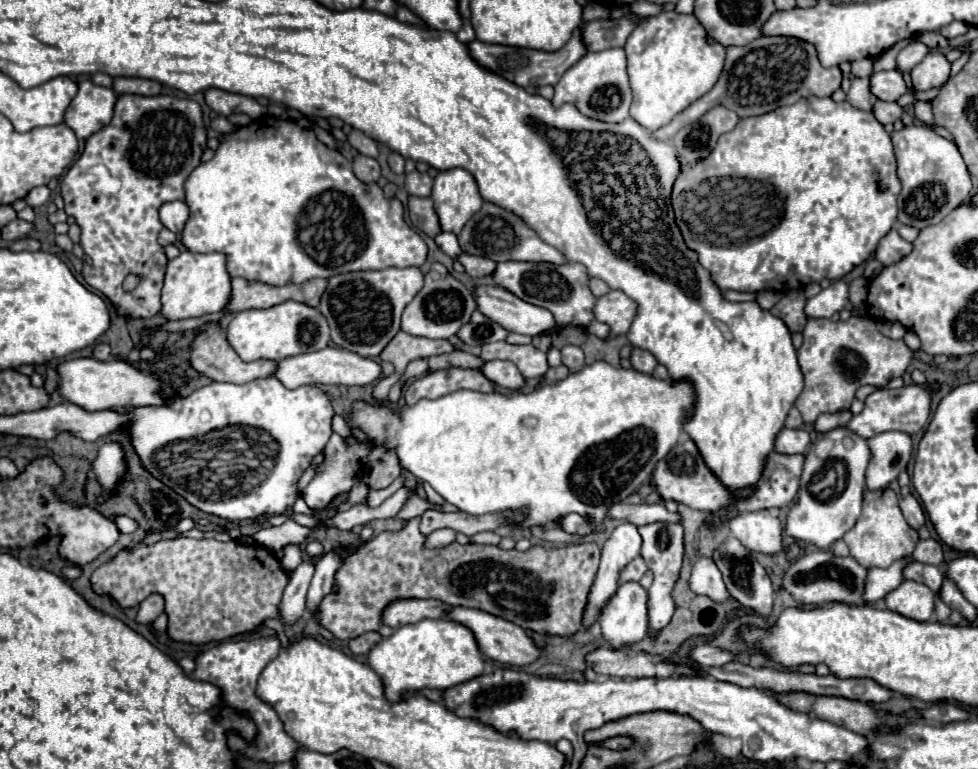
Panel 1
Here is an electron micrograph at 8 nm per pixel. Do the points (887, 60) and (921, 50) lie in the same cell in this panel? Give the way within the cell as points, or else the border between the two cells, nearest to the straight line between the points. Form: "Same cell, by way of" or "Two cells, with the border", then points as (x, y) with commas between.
Two cells, with the border (896, 68), (896, 56), (900, 54), (901, 49), (905, 48), (906, 46), (908, 46), (908, 44), (912, 43), (913, 41)

